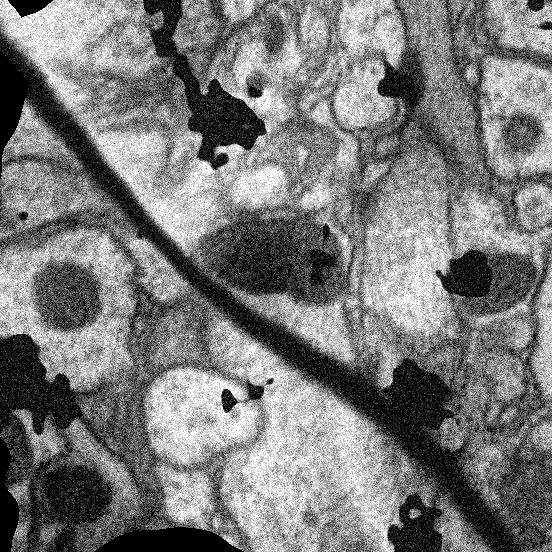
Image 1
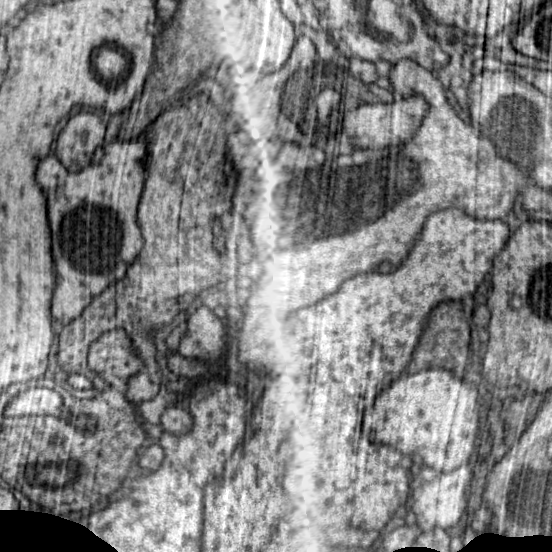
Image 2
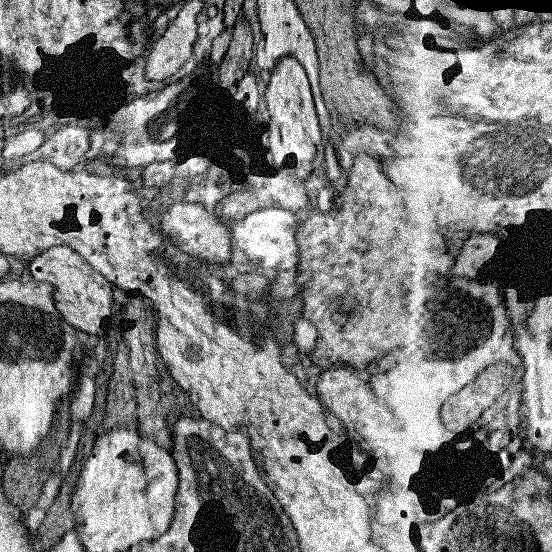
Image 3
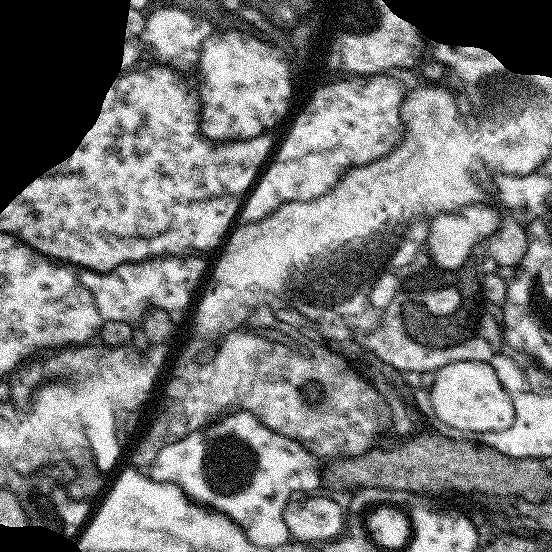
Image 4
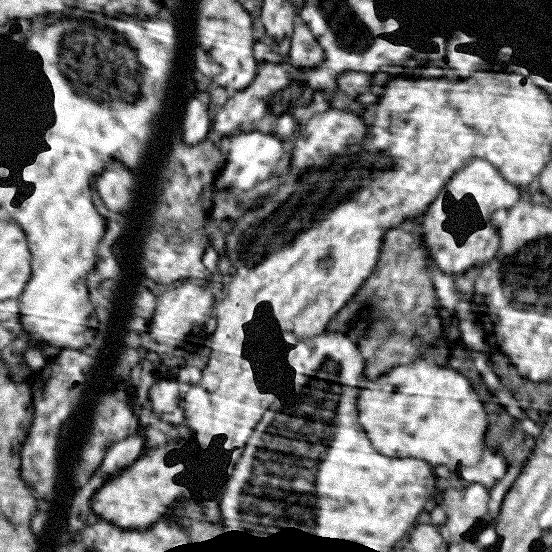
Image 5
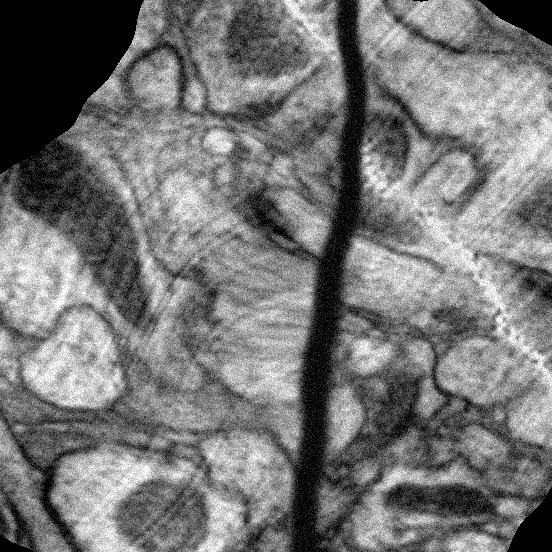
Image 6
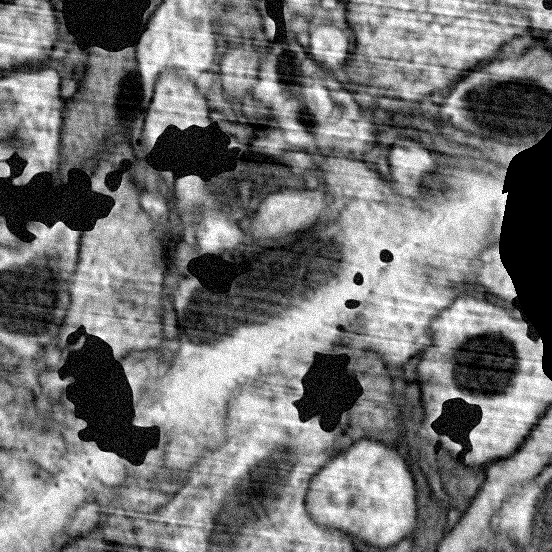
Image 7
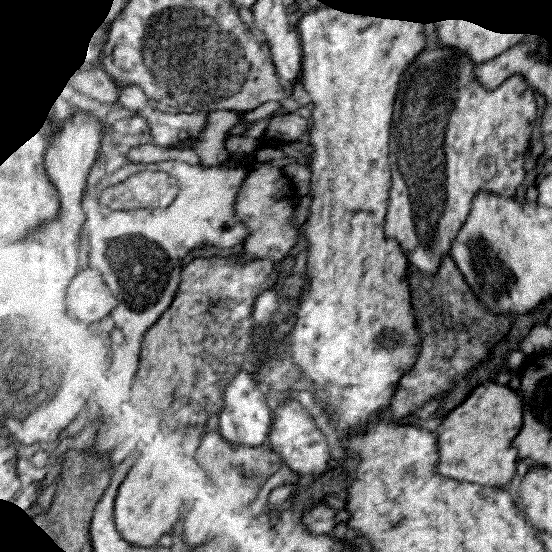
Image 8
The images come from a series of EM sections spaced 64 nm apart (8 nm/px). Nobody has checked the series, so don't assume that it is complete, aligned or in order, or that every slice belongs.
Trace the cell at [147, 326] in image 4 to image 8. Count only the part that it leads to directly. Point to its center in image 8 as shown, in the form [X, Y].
[285, 128]

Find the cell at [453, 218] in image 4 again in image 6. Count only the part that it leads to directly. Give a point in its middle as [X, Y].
[338, 420]

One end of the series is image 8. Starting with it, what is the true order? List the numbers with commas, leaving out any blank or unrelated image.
8, 3, 5, 6, 7, 1, 2, 4

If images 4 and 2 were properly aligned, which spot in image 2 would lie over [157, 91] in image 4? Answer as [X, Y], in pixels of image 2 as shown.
[384, 491]

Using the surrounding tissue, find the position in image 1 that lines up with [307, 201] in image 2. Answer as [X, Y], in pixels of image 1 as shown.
[300, 245]

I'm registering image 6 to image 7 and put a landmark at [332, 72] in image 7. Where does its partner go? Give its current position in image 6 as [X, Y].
[442, 538]

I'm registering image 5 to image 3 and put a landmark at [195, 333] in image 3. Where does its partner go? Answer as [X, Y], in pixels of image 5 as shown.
[326, 242]

